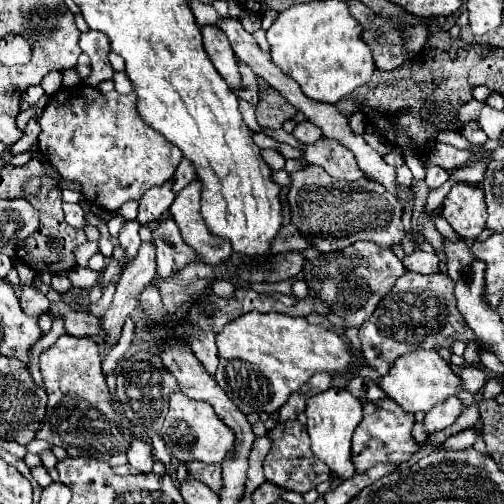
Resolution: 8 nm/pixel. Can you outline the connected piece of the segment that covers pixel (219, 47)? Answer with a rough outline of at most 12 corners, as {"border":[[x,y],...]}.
{"border":[[204,26],[204,48],[230,88],[240,86],[238,60],[218,26]]}

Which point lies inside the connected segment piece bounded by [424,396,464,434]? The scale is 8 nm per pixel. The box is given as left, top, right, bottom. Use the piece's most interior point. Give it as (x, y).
(443, 415)

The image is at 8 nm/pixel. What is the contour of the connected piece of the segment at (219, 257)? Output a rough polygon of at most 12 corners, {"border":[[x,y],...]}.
{"border":[[202,182],[176,194],[170,212],[200,260],[216,266],[232,248],[200,214]]}

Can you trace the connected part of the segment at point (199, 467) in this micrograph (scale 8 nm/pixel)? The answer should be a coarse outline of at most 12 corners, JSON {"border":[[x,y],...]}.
{"border":[[200,460],[186,464],[188,472],[214,492],[222,486],[220,464]]}

